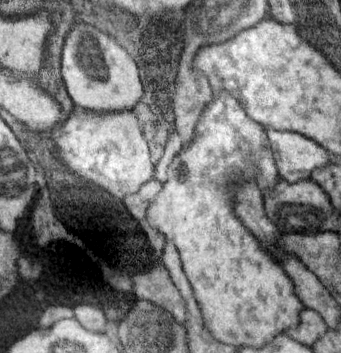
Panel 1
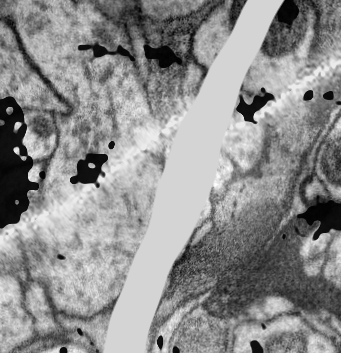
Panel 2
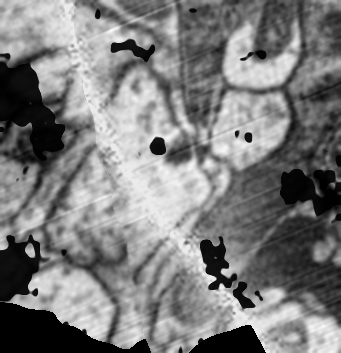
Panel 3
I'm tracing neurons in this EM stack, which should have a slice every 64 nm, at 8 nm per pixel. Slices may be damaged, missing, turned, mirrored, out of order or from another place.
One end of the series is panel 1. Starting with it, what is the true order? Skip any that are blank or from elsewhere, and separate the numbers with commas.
1, 3, 2

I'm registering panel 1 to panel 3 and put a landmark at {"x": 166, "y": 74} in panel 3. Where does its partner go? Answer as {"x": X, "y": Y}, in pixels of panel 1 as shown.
{"x": 194, "y": 93}

